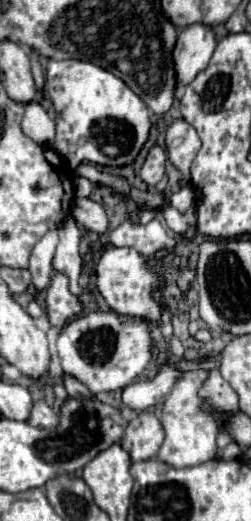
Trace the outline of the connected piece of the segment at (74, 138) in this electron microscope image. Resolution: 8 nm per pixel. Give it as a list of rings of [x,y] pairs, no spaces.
[[[49,60],[47,62],[47,76],[45,76],[45,92],[51,98],[55,112],[57,112],[57,136],[53,148],[59,152],[61,158],[67,160],[69,168],[77,168],[81,162],[93,164],[107,164],[107,166],[123,166],[131,164],[139,154],[141,146],[149,138],[149,110],[143,100],[117,76],[103,70],[97,64],[83,62],[83,60]]]

